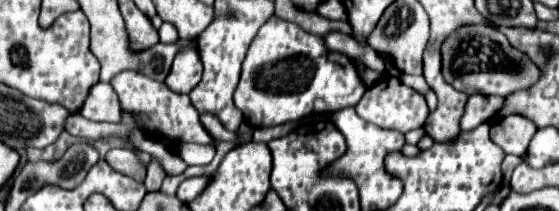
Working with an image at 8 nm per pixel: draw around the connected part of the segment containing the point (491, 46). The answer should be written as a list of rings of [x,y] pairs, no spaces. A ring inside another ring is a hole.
[[[462,25],[452,31],[444,45],[442,53],[442,75],[458,91],[480,93],[480,95],[500,95],[506,97],[518,89],[528,89],[540,77],[540,69],[518,49],[514,49],[508,39],[492,25]]]

